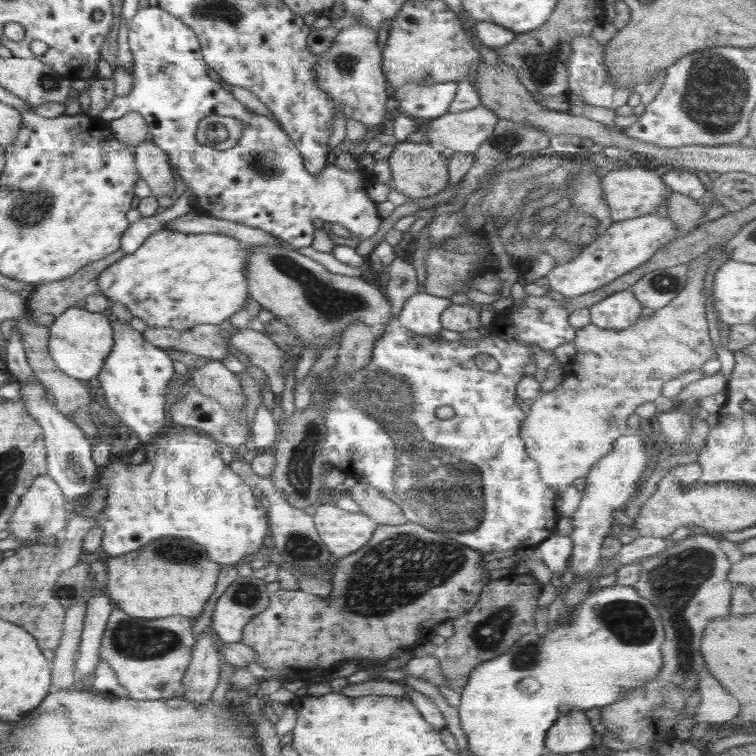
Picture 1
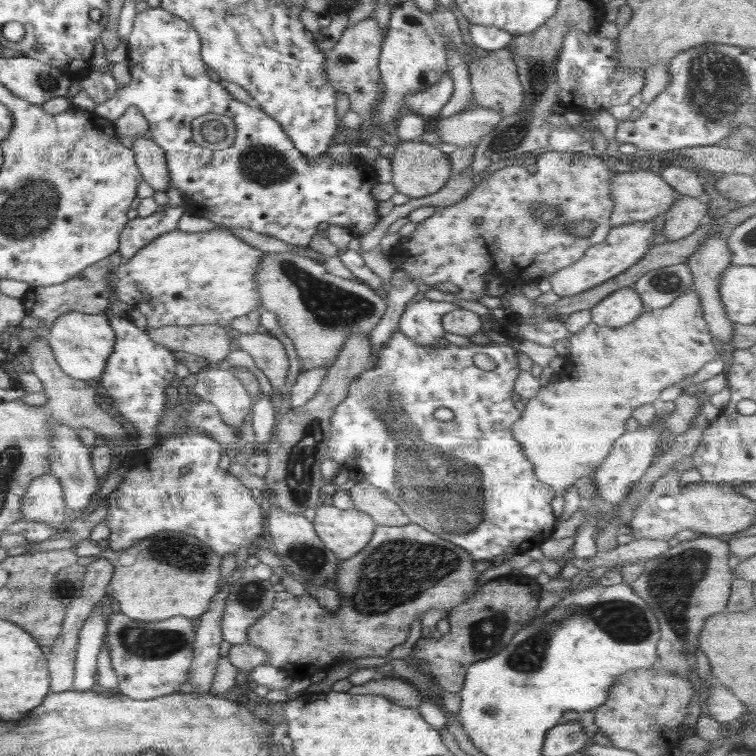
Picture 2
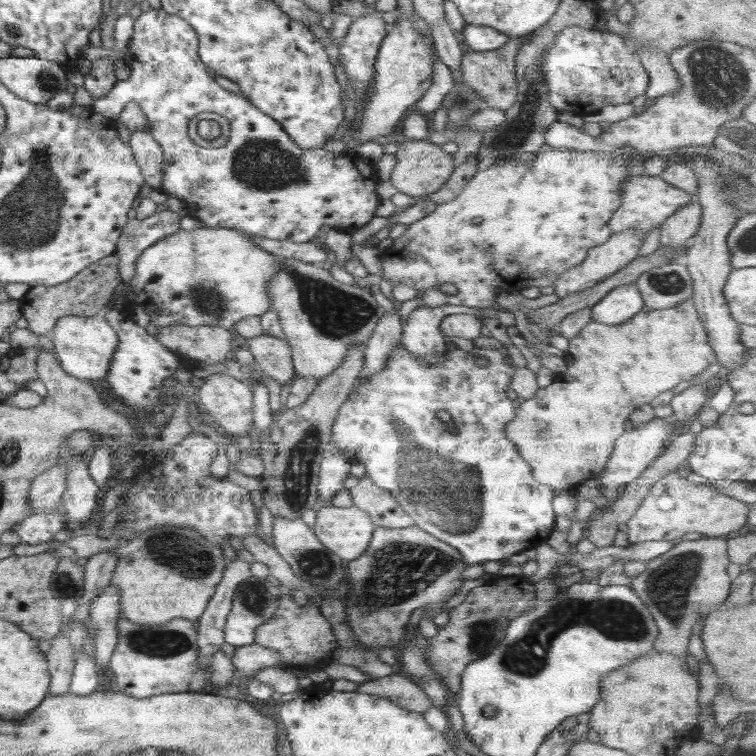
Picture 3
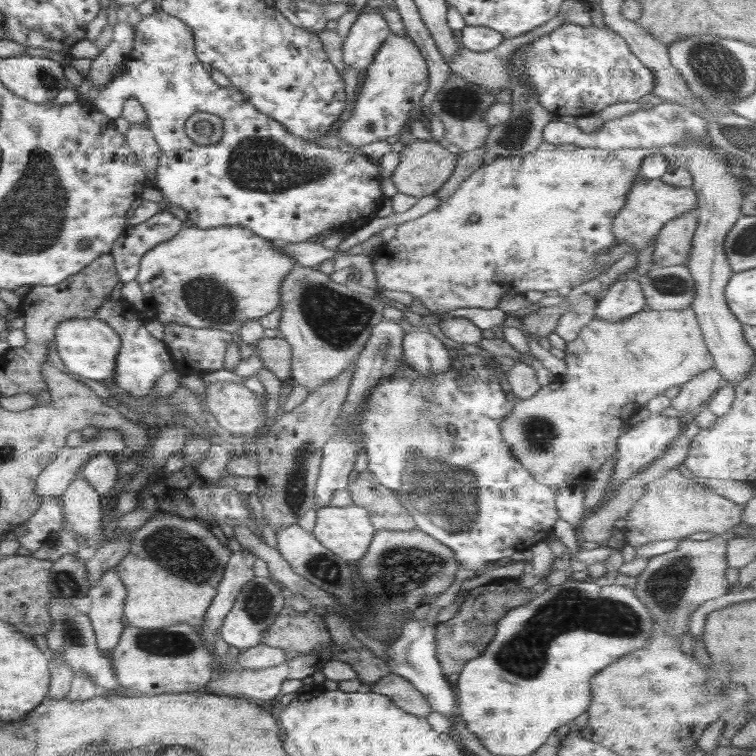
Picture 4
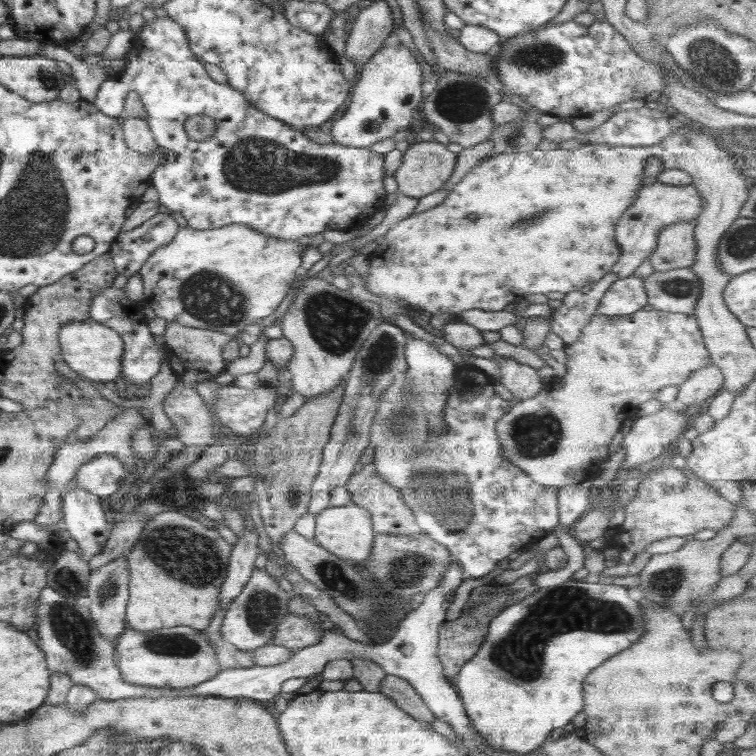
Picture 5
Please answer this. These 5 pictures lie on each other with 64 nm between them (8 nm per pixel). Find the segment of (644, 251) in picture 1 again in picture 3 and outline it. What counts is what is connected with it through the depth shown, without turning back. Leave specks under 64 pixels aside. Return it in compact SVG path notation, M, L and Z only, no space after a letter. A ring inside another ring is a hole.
M622 231L619 233L612 233L612 236L604 244L591 248L585 259L581 262L578 268L572 268L568 272L564 272L562 276L557 278L555 285L553 286L555 294L560 298L568 295L573 295L587 286L593 286L595 282L604 280L614 274L618 273L618 270L625 268L630 262L638 257L640 252L640 246L642 246L643 240L636 231Z

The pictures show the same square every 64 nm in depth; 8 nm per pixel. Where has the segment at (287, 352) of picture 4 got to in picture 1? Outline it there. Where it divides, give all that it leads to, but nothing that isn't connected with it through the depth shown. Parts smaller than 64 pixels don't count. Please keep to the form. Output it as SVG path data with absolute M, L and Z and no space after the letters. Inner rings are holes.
M240 329L230 333L229 344L233 351L246 354L250 363L267 374L272 392L281 398L284 390L281 370L285 357L279 346L263 332L252 329Z

